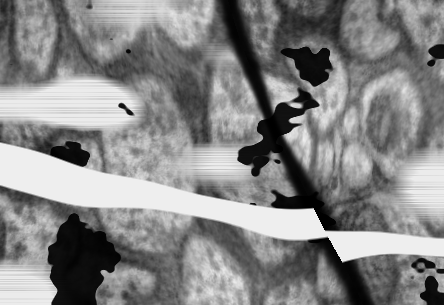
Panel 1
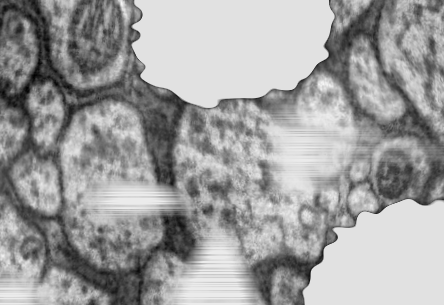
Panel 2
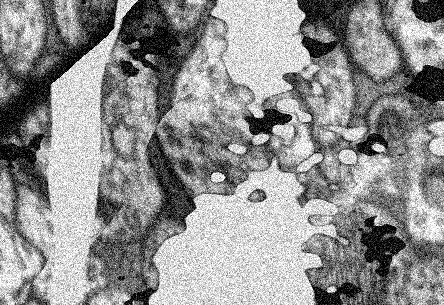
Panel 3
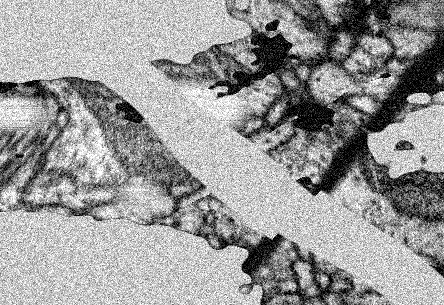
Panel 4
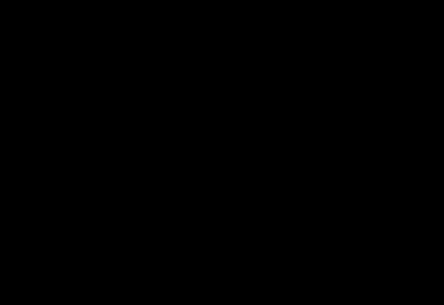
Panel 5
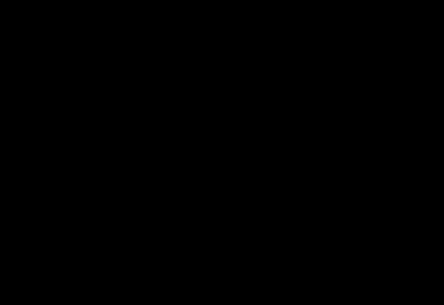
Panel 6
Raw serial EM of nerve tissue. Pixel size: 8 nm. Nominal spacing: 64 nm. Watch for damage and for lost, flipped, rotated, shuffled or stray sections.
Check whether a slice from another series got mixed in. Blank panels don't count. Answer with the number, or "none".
4

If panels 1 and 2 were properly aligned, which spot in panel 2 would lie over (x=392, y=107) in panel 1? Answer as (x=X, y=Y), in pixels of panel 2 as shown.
(x=402, y=165)

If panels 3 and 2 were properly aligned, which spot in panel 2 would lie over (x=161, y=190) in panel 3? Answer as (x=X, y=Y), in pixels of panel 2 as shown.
(x=165, y=226)

